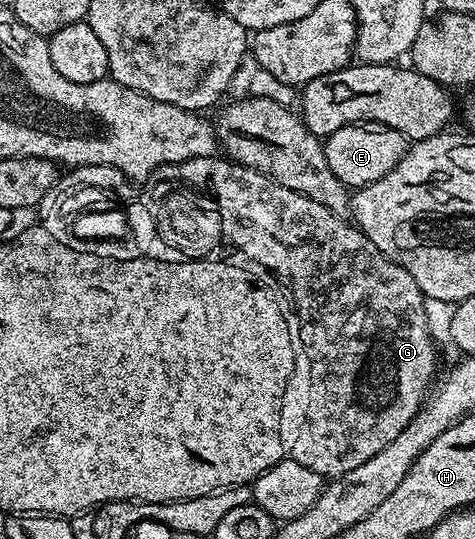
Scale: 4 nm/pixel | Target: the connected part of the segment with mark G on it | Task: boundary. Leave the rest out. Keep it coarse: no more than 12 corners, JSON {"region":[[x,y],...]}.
{"region":[[324,204],[280,412],[333,480],[388,448],[434,374],[428,302]]}

